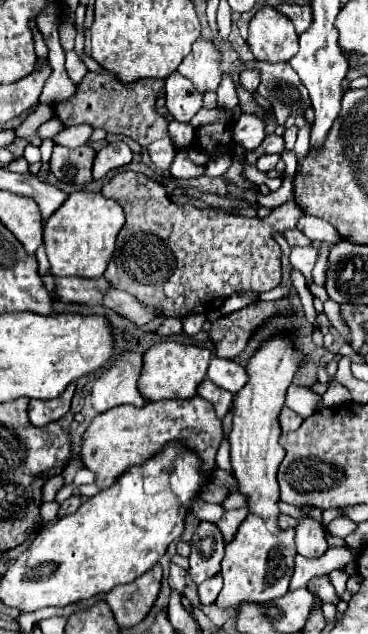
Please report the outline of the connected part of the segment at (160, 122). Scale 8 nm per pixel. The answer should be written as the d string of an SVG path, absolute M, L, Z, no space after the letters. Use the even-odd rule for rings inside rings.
M89 71L83 77L83 81L77 83L75 95L67 101L53 103L53 111L65 127L87 123L93 129L101 127L107 133L119 133L131 137L143 149L147 149L155 167L167 171L177 155L177 147L173 147L171 143L167 121L155 111L155 101L163 95L165 95L165 83L159 79L141 79L131 85L123 85L119 81L113 81L113 75L109 75L107 71L101 73Z

